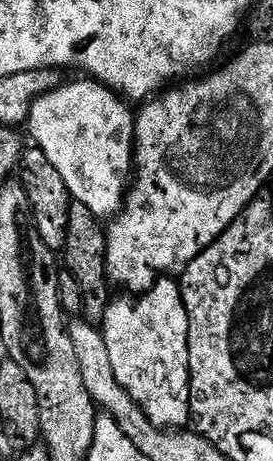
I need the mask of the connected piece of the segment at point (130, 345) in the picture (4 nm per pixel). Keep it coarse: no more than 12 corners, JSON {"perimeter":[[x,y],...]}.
{"perimeter":[[163,277],[112,298],[117,381],[155,427],[191,413],[189,317]]}

